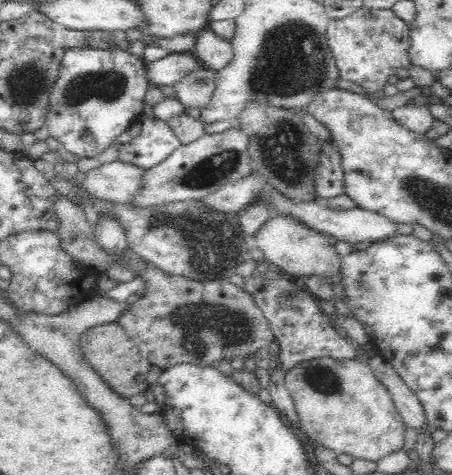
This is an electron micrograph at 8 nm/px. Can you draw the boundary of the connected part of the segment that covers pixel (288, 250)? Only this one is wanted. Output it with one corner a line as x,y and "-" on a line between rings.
275,216
269,218
267,224
259,230
254,239
255,246
264,253
264,260
273,267
284,270
286,273
299,276
299,278
311,278
317,276
323,282
331,286
343,285
342,257
335,246
329,244
322,233
310,230
298,222
294,222
288,216

